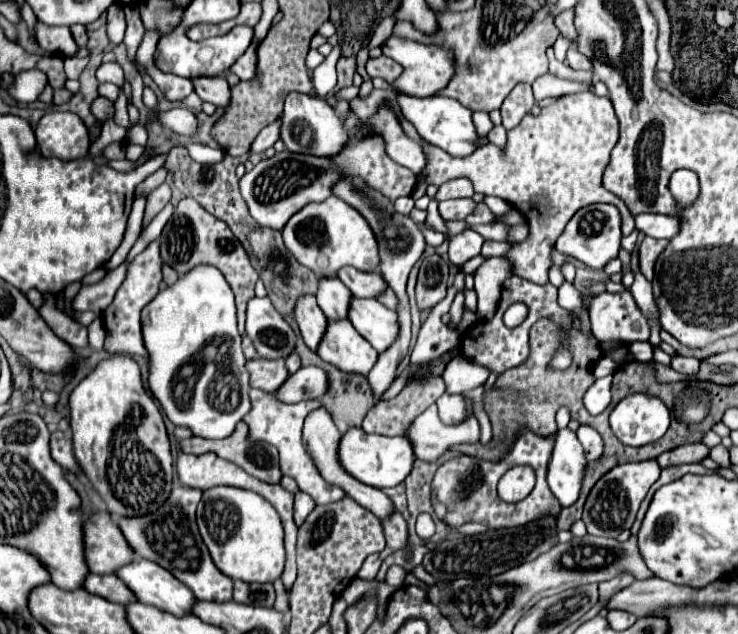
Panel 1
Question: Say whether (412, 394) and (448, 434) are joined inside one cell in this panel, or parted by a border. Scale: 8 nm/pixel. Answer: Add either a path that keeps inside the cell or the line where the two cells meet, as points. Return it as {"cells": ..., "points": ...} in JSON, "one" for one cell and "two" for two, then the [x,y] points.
{"cells":"two","points":[[408,438],[409,427],[413,424],[413,421],[428,407],[436,403]]}

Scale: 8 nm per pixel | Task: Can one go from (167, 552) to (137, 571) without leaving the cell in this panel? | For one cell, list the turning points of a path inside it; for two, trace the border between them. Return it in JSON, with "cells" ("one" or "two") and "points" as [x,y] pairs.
{"cells":"two","points":[[137,557],[154,561],[163,569],[170,571],[172,576],[175,576],[182,584],[187,585],[191,589],[198,600]]}

